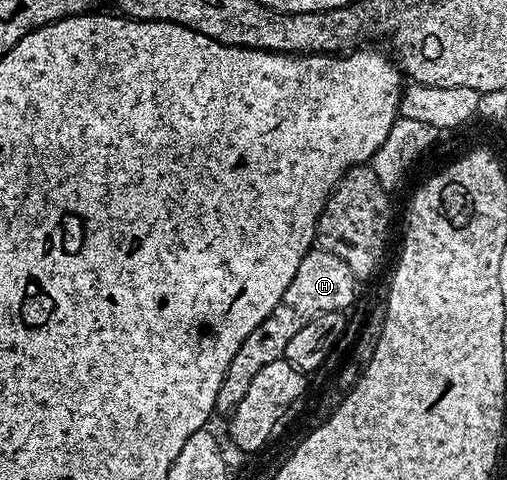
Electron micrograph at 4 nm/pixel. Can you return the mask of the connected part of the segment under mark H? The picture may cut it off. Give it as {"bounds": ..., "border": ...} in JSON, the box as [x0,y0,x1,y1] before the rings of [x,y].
{"bounds":[216,248,358,415],"border":[[[313,248],[302,258],[302,263],[295,272],[294,280],[290,280],[290,285],[282,294],[282,300],[275,305],[274,312],[242,340],[242,348],[234,352],[234,360],[230,360],[230,368],[226,368],[226,376],[222,380],[222,388],[218,388],[216,397],[217,415],[231,415],[232,409],[246,396],[246,388],[250,388],[250,380],[266,364],[284,357],[284,346],[290,344],[294,332],[298,332],[303,325],[314,320],[315,316],[322,312],[347,311],[356,298],[356,286],[358,280],[350,272],[350,266],[344,260],[334,256],[329,250]]]}

